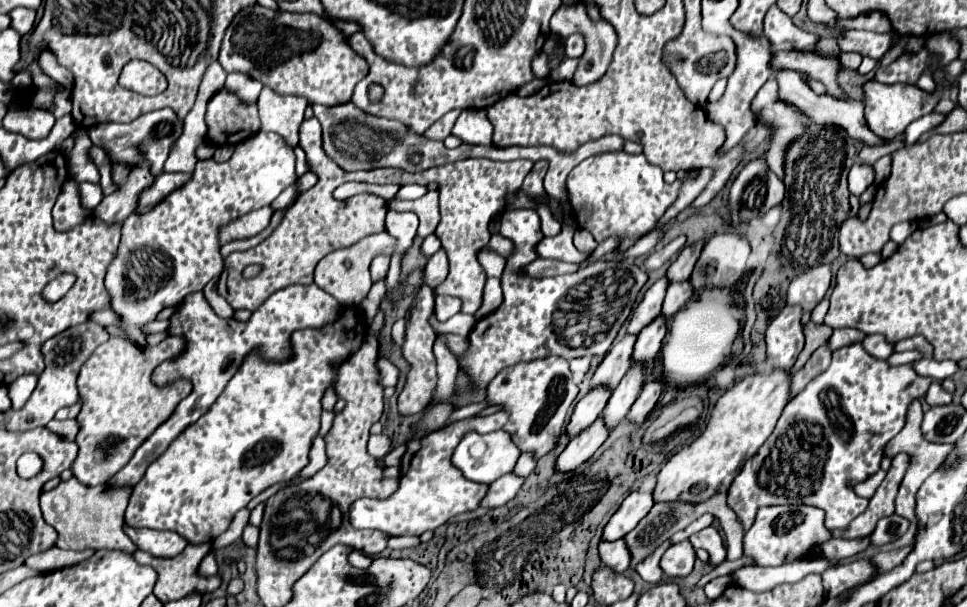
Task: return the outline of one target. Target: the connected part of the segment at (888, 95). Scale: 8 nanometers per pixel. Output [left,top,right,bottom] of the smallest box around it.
[864,79,944,139]

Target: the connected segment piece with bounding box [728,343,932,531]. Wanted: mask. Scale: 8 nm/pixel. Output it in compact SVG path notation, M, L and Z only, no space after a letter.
M862 343L834 351L828 371L812 379L800 395L788 401L772 435L758 449L758 453L746 461L740 475L728 489L728 507L732 507L732 511L738 515L742 529L748 531L752 527L756 511L762 505L820 507L826 511L828 529L846 529L850 521L864 513L868 505L868 499L858 497L852 487L880 469L884 445L904 427L910 401L922 397L930 383L932 379L918 375L912 365L892 367L886 361L874 359L864 351Z

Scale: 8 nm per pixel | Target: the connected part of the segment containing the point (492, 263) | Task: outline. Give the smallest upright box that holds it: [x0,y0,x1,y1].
[478,249,506,279]

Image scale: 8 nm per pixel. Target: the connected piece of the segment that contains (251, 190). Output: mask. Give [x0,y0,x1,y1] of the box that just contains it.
[106,133,296,347]

